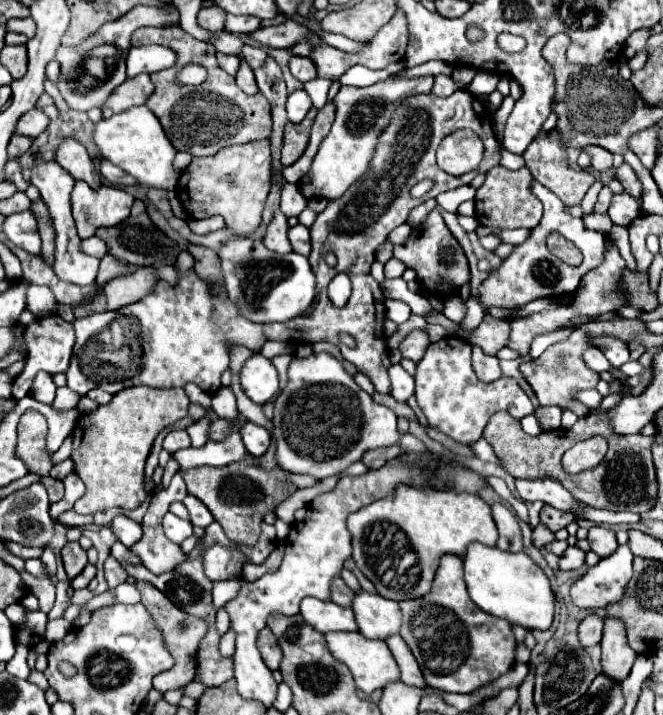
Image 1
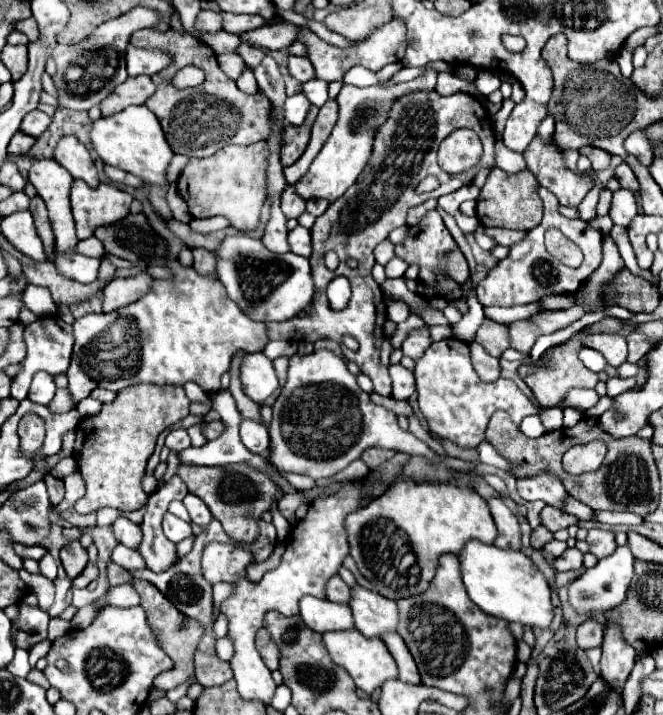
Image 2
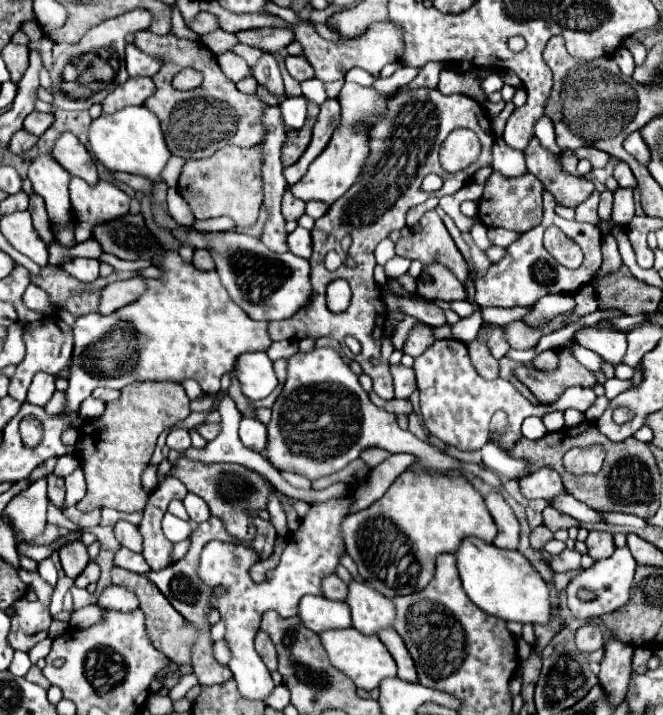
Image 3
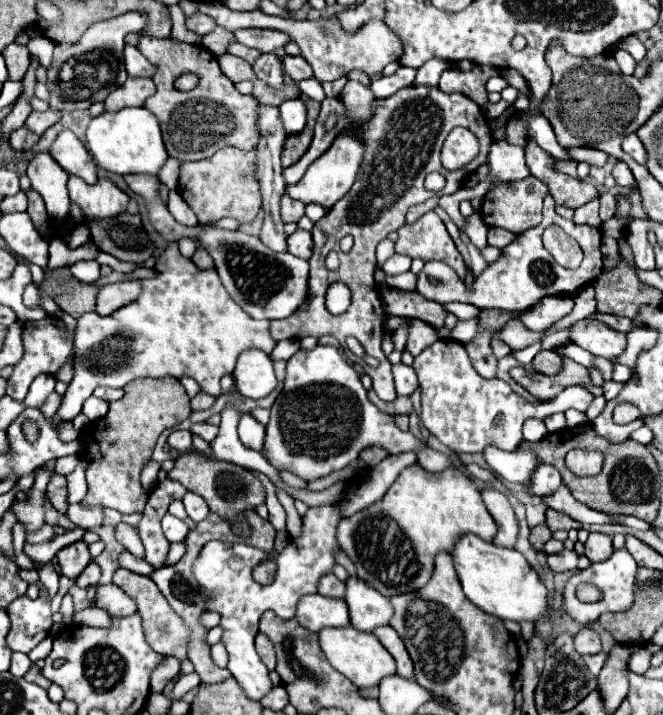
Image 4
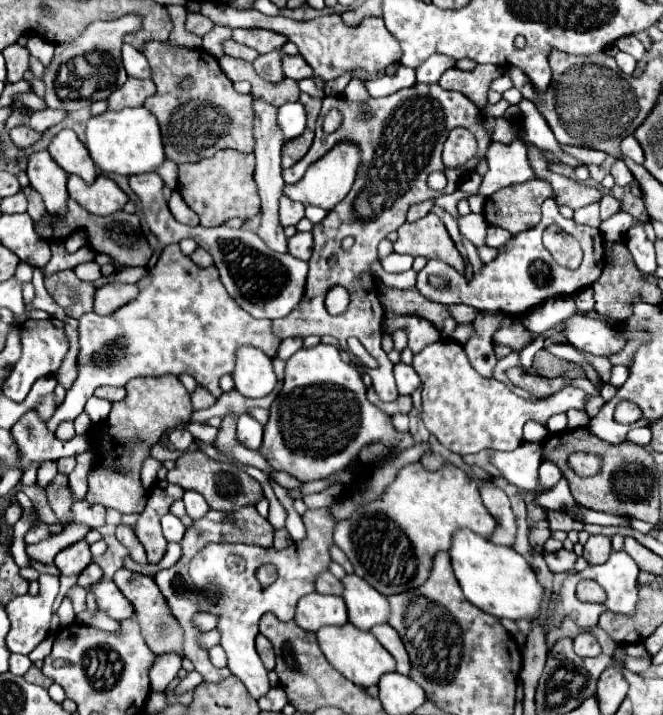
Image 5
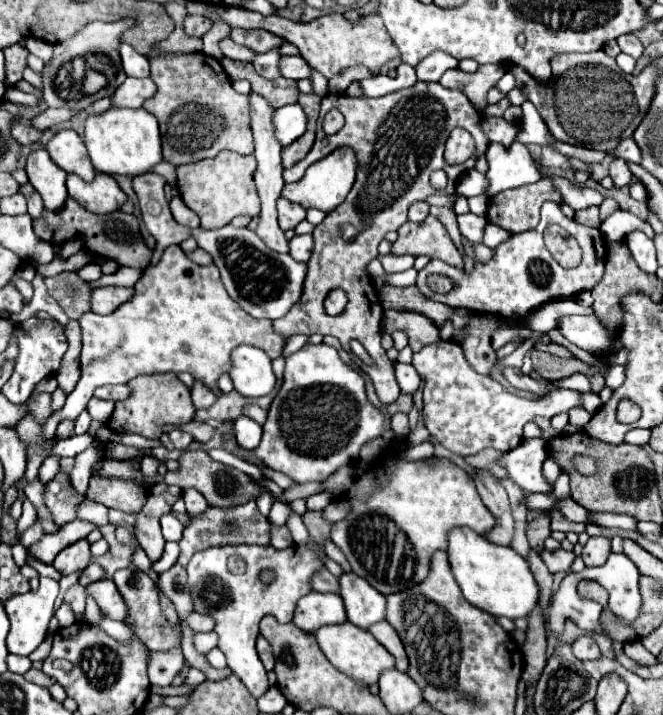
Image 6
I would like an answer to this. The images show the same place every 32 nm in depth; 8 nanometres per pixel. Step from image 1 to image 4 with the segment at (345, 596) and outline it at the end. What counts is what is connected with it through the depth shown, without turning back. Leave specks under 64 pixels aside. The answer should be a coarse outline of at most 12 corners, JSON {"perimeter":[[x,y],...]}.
{"perimeter":[[324,574],[318,594],[344,598],[344,582],[334,574]]}

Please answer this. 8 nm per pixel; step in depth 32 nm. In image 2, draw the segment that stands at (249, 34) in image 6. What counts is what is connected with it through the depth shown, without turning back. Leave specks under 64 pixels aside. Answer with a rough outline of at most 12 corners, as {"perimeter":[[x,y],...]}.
{"perimeter":[[284,24],[240,34],[264,50],[284,50],[298,40],[298,26]]}

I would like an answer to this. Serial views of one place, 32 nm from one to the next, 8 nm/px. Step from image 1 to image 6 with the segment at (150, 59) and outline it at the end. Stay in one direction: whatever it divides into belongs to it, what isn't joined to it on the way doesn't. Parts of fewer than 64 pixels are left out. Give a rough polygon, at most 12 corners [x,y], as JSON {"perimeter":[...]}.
{"perimeter":[[120,44],[126,76],[150,76],[148,58]]}

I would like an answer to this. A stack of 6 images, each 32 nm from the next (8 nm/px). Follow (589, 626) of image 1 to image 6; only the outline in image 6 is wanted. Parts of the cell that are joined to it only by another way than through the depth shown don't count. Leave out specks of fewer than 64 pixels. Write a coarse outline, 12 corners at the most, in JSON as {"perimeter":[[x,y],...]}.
{"perimeter":[[590,634],[572,644],[582,662],[600,658],[600,650]]}

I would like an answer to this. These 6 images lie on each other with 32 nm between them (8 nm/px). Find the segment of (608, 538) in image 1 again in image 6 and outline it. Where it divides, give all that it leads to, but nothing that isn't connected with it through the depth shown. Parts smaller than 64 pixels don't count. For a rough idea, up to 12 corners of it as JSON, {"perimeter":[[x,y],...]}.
{"perimeter":[[590,538],[582,550],[586,566],[608,560],[610,540]]}

